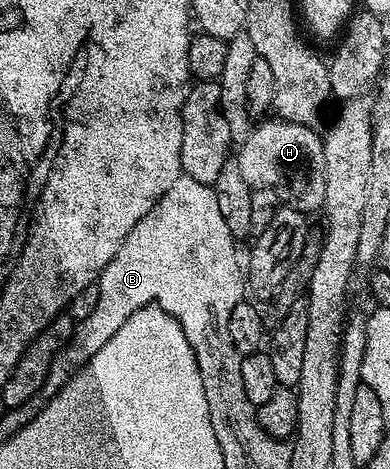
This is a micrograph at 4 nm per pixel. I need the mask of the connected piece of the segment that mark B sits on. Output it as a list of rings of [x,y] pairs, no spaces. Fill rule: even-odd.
[[[185,175],[178,177],[176,183],[172,183],[172,187],[164,191],[152,211],[148,211],[148,215],[144,215],[144,219],[140,219],[140,223],[136,223],[132,231],[128,231],[128,239],[120,243],[120,251],[116,251],[108,267],[104,267],[96,282],[96,307],[92,310],[92,315],[88,315],[88,319],[75,324],[74,334],[58,352],[56,359],[52,359],[48,379],[44,379],[41,400],[51,401],[73,379],[74,374],[90,362],[92,355],[96,355],[96,351],[100,351],[100,347],[104,347],[104,343],[108,343],[108,339],[112,339],[112,335],[116,335],[116,331],[124,327],[126,320],[145,305],[156,304],[164,312],[178,318],[188,339],[190,354],[200,367],[230,365],[232,343],[228,335],[228,319],[232,315],[232,307],[236,307],[248,293],[248,277],[244,272],[243,262],[242,265],[238,262],[238,249],[234,244],[236,238],[220,215],[213,188],[204,183],[196,183],[196,179]]]

